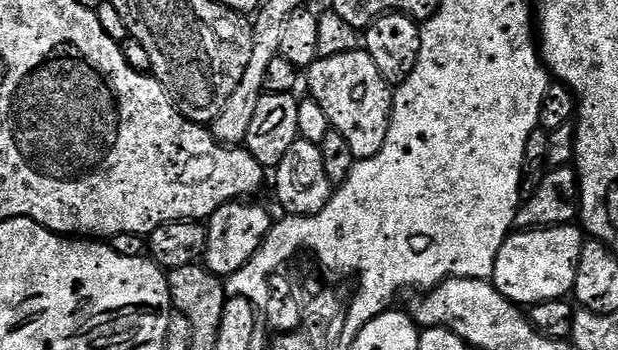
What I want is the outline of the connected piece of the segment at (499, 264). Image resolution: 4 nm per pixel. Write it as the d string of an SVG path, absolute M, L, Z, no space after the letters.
M577 225L539 227L532 231L518 230L510 234L499 249L499 257L495 257L491 280L493 288L503 293L505 299L518 305L565 299L575 285L582 242L583 231Z

